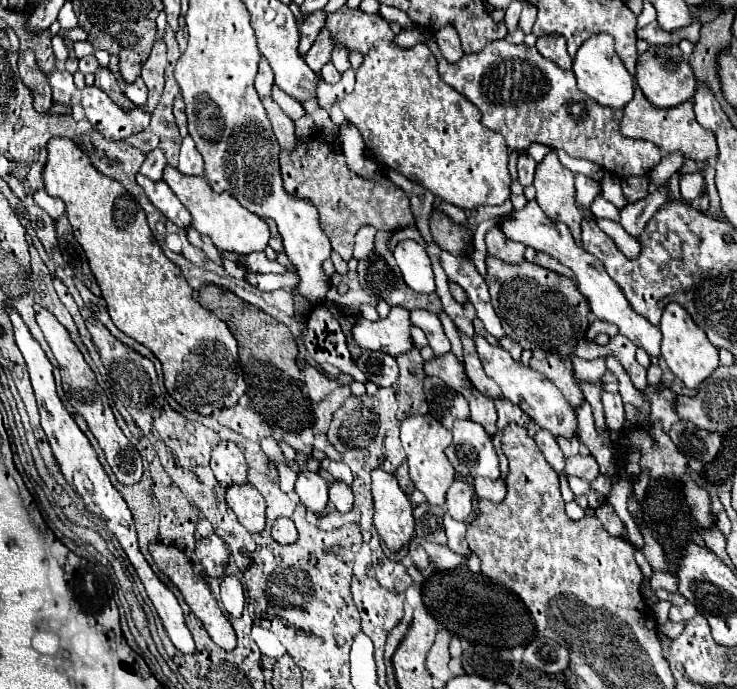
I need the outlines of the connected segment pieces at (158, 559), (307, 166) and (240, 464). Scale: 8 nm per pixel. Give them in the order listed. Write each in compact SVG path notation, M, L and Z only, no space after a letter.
M160 542L150 544L150 554L152 554L156 566L158 566L158 568L176 584L176 588L182 592L186 604L188 604L190 610L196 614L196 618L202 622L202 626L206 628L206 632L210 634L210 638L212 638L222 650L226 650L226 652L234 650L234 648L236 648L234 628L232 628L228 616L224 616L224 612L218 608L218 602L216 602L216 598L212 596L206 580L200 578L198 574L194 574L194 566L192 566L192 562L188 560L188 556L186 556L182 550L178 550L176 546L166 546L166 544L160 544Z
M314 128L306 138L298 138L298 144L292 152L280 154L280 170L284 188L294 196L306 196L318 208L320 226L328 236L332 250L338 252L346 262L352 260L352 248L358 260L372 252L376 230L394 232L414 224L410 200L402 188L396 188L396 184L388 180L386 168L380 166L374 180L352 172L344 160L342 150L338 148L338 136L332 136L320 128Z
M222 440L212 448L210 468L214 472L214 478L224 488L230 484L246 484L248 464L244 460L244 454L234 442Z

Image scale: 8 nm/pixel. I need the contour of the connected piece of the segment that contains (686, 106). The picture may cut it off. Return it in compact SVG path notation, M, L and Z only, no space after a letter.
M638 86L634 90L634 98L624 108L624 118L622 118L620 130L628 138L640 138L640 140L648 140L648 142L656 144L664 154L682 152L686 160L694 160L700 166L704 166L710 158L714 158L718 154L716 138L712 136L710 130L704 130L696 122L696 116L694 116L694 110L692 110L690 102L684 102L684 104L676 106L676 108L660 110L660 108L654 108L646 100L646 96L640 92Z

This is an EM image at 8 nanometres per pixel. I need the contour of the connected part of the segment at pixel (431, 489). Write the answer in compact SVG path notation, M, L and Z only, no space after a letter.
M416 414L416 416L410 416L402 422L402 436L400 438L402 438L406 458L408 458L412 482L426 496L426 500L430 504L442 506L444 498L446 498L446 490L450 488L450 484L454 480L454 468L444 454L444 450L452 442L452 432L446 430L434 416L430 416L430 414L418 416Z

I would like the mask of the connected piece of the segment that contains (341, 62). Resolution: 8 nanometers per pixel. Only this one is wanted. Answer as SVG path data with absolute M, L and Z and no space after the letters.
M338 42L338 44L334 46L332 62L334 62L334 66L336 66L336 70L338 70L338 72L344 72L344 70L348 70L348 68L350 68L348 54L350 54L350 50L346 48L346 44L340 44L340 42Z

